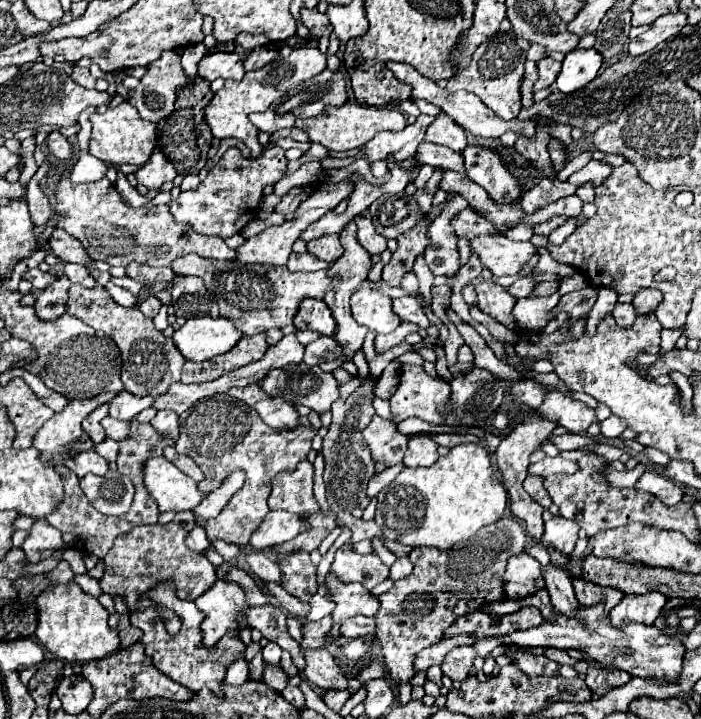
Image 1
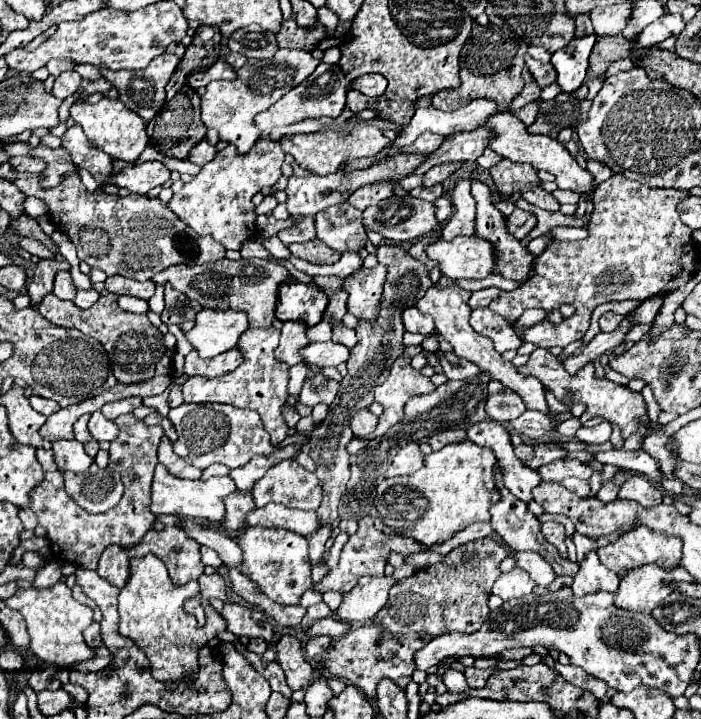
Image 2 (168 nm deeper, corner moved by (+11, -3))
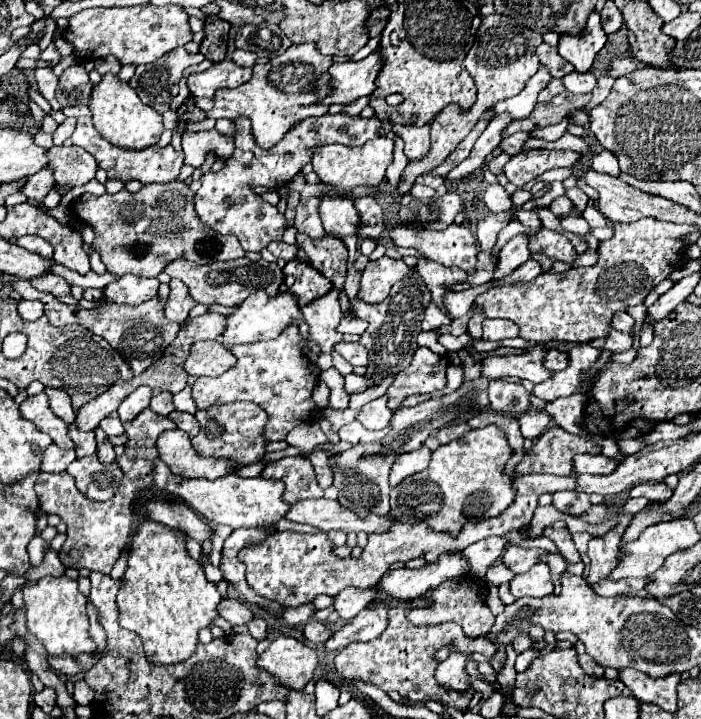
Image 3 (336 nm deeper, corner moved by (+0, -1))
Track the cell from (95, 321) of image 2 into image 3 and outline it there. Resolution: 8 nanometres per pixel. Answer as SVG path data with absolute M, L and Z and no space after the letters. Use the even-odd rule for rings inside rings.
M12 280L12 290L16 290L24 300L40 300L44 304L46 316L50 320L52 326L66 326L66 324L80 324L86 330L102 336L114 350L118 350L124 360L130 364L130 368L134 370L134 374L142 374L148 366L152 366L158 356L164 354L166 346L178 336L182 324L176 322L168 322L164 316L164 308L160 306L160 298L152 298L140 306L120 306L120 304L106 304L106 306L98 306L92 310L86 310L82 306L68 306L68 304L60 304L60 300L56 300L54 296L48 296L44 292L36 292L36 288L32 288L30 282L26 280Z

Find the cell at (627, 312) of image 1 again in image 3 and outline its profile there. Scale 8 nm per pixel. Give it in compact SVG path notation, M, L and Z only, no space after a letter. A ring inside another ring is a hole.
M616 312L616 316L612 318L612 328L618 330L618 332L630 334L632 326L634 326L634 320L632 320L632 316L628 312Z

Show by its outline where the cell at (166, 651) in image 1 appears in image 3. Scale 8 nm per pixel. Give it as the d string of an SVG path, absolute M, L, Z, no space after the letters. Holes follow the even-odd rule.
M142 520L136 528L136 534L130 540L128 568L122 576L122 586L118 590L118 612L120 626L136 632L142 638L144 654L154 664L178 664L188 660L198 644L198 630L212 624L216 614L216 604L222 600L220 592L212 582L206 580L202 566L190 558L186 550L186 534L182 530Z

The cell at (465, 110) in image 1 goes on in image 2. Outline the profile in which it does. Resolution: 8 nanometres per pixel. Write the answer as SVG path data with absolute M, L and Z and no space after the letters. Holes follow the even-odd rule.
M499 112L493 114L493 118L489 116L485 126L489 126L489 130L493 130L493 138L489 138L489 148L495 150L497 154L501 154L503 158L511 160L511 162L527 162L537 170L545 170L549 174L555 176L555 182L559 188L563 190L573 190L573 192L593 192L593 176L583 170L569 154L569 150L559 144L553 138L547 136L539 136L539 134L529 134L525 124L511 112Z

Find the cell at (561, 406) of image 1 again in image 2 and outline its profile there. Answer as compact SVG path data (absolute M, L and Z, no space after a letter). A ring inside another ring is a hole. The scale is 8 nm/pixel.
M429 288L429 290L425 292L425 296L423 296L421 300L417 300L415 306L417 306L423 314L427 314L427 316L433 318L435 330L453 346L453 352L455 352L459 358L465 358L465 360L477 364L481 372L487 372L493 380L497 380L497 382L501 382L503 386L515 390L515 392L523 398L523 402L525 402L525 406L527 406L529 410L539 410L539 412L543 412L545 416L551 418L553 428L557 428L561 422L555 420L557 414L551 412L551 408L547 406L543 384L541 384L535 376L523 376L511 362L505 362L505 360L501 358L501 354L493 348L493 342L491 342L489 338L483 338L483 336L481 336L479 332L475 332L473 326L469 324L469 314L471 314L471 308L469 308L469 304L467 304L467 302L469 302L469 294L471 294L471 292L461 290L461 288L445 288L445 290Z

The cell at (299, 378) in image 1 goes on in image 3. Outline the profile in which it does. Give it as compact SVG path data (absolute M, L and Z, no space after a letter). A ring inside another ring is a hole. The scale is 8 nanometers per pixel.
M348 374L346 376L346 390L348 390L348 394L362 392L362 390L366 390L370 386L374 386L374 382L370 378L366 378L366 376L356 376L356 374Z

